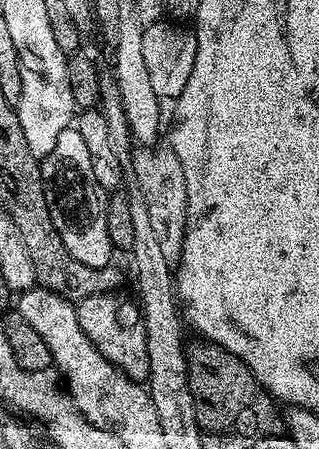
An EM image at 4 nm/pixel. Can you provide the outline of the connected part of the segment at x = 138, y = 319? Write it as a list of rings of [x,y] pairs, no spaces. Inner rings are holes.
[[[123,292],[94,294],[74,303],[77,320],[89,340],[114,366],[128,378],[143,384],[149,378],[149,348],[143,323],[143,311],[134,297],[126,298]]]

